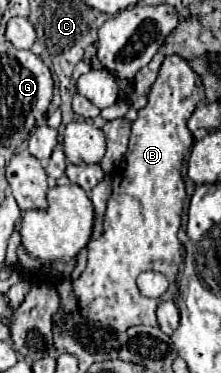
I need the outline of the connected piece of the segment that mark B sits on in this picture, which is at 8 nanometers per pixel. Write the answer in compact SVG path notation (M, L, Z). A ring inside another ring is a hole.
M168 55L162 61L160 73L150 87L148 103L144 109L138 111L138 119L132 123L132 135L128 143L128 151L124 155L124 169L120 169L122 177L114 179L112 195L106 203L104 215L104 231L98 239L90 239L88 243L88 265L82 275L72 281L74 295L78 299L78 311L86 319L94 321L108 321L118 331L124 331L132 325L152 325L156 327L156 307L162 301L168 301L176 295L176 273L182 263L182 243L178 241L178 229L182 219L182 205L186 199L186 187L182 179L182 161L184 155L190 151L194 137L186 127L196 105L204 101L204 85L200 77L192 71L192 67L178 55ZM142 271L160 271L168 277L170 287L160 299L144 297L136 287L136 277Z

